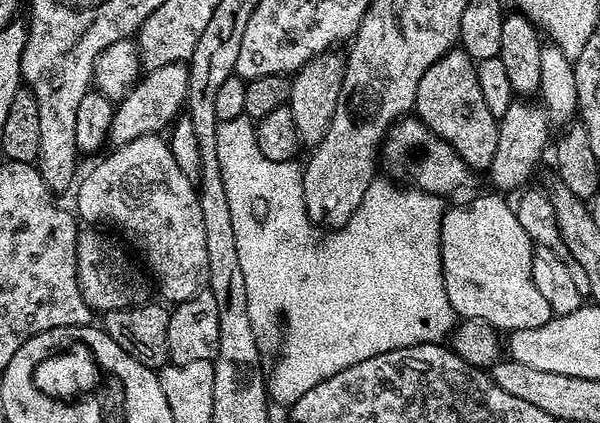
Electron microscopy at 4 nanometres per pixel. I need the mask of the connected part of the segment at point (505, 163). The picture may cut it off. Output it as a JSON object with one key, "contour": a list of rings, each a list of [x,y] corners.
{"contour":[[[525,98],[514,99],[513,104],[507,106],[507,114],[499,118],[497,126],[499,139],[496,143],[495,158],[487,170],[487,176],[496,187],[494,189],[503,194],[510,194],[509,192],[513,190],[520,191],[528,185],[526,183],[535,168],[535,162],[540,160],[548,142],[549,145],[551,142],[549,115],[540,103],[529,103],[533,102]]]}

